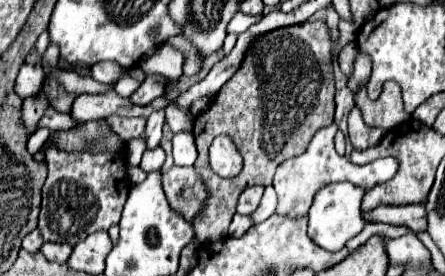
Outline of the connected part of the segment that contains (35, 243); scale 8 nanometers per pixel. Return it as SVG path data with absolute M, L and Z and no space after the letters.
M34 229L30 235L26 235L26 239L24 239L24 243L22 243L22 249L30 251L30 253L36 253L36 251L40 251L42 243L44 243L44 239L42 239L40 231Z

